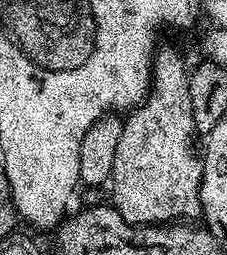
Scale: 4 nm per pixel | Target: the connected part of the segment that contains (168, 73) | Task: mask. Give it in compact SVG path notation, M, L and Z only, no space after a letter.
M156 46L151 56L151 90L146 99L123 119L121 142L117 145L117 153L113 153L109 203L127 223L162 225L172 221L195 221L202 216L199 190L203 180L203 160L197 147L195 151L197 132L193 121L193 101L189 101L188 74L177 48Z

